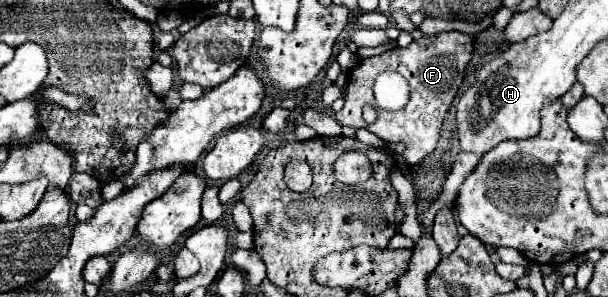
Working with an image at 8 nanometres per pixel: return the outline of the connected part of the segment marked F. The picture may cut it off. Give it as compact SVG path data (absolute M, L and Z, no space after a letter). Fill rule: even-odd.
M458 31L438 33L432 37L424 35L418 41L412 41L404 49L394 47L380 55L362 59L348 73L348 91L344 97L344 107L342 107L342 111L336 113L336 119L340 125L348 125L348 127L356 127L356 129L366 127L384 143L406 143L408 149L404 151L405 159L410 166L417 165L428 153L434 151L434 147L438 143L442 119L462 83L462 75L464 75L464 69L470 59L472 59L472 37L466 33L458 33ZM386 69L394 69L394 71L402 73L410 81L410 89L412 89L410 103L404 109L394 111L394 113L378 107L374 93L372 93L374 79ZM364 105L374 107L378 113L378 119L370 125L366 125L362 119Z

